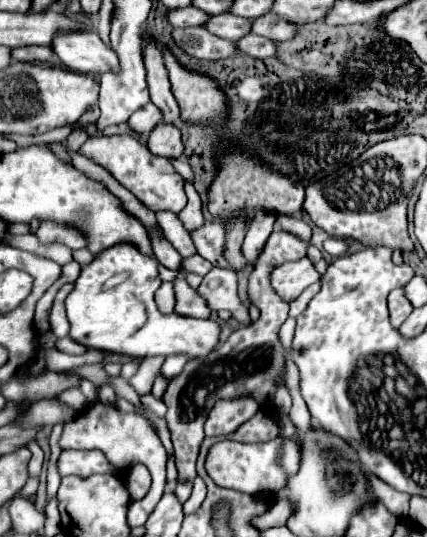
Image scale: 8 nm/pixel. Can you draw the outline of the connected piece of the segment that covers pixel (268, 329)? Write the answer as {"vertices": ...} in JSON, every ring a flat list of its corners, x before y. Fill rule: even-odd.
{"vertices":[[272,233,248,279,248,297,260,309,260,319,242,329,236,329,224,343,220,343,206,357,188,359,184,371,170,379,162,395,162,401,168,407,166,423,174,445,178,483,196,479,196,457,204,439,202,427,206,421,206,413,212,409,212,403,240,395,252,395,262,405,274,403,274,393,278,391,276,379,284,369,284,349,278,341,278,329,288,319,288,303,282,297,278,297,278,293,272,289,270,273,272,269,276,269,276,265,282,265,284,261,306,257,306,249,308,243,294,237,292,233]]}

